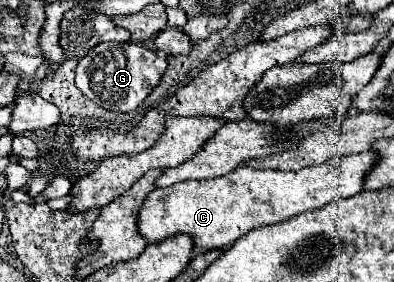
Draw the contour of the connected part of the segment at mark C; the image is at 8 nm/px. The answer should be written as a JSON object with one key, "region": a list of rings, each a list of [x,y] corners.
{"region":[[[365,151],[359,155],[331,157],[321,165],[299,171],[237,167],[217,179],[179,181],[147,195],[137,217],[137,227],[147,243],[161,243],[179,233],[187,233],[195,249],[223,251],[251,229],[283,223],[299,213],[321,209],[335,199],[357,195],[363,189],[363,175],[371,169],[373,161],[375,153]]]}

